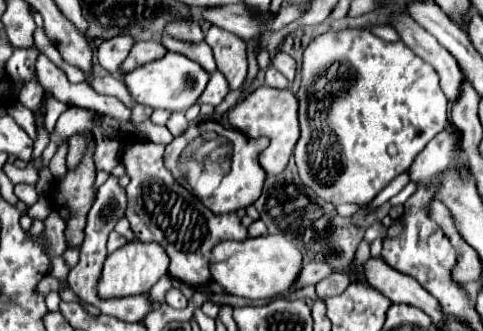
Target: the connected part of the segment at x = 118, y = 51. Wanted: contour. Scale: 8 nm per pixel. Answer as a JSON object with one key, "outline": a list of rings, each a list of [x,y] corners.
{"outline":[[[116,35],[114,39],[106,39],[100,43],[100,47],[96,49],[96,57],[98,63],[108,71],[108,73],[116,73],[120,69],[120,63],[126,59],[126,55],[130,53],[134,45],[134,39],[130,39],[128,35]]]}

